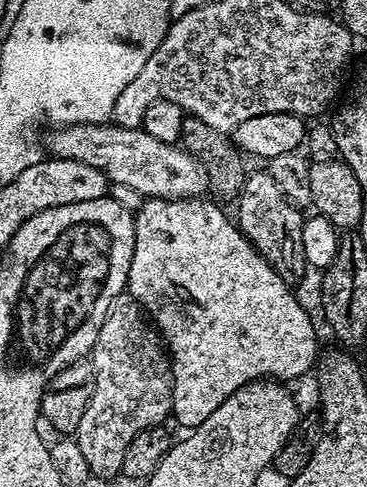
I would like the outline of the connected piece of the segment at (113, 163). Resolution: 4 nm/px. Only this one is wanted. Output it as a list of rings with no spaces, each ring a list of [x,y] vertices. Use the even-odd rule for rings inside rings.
[[[71,122],[68,128],[59,128],[47,140],[47,148],[52,157],[76,160],[95,167],[104,173],[112,185],[124,184],[136,188],[143,198],[199,198],[205,192],[205,177],[198,160],[190,152],[175,144],[166,144],[144,131],[142,127],[118,128],[114,122],[87,124]]]

